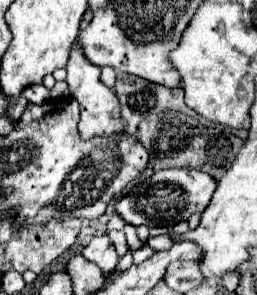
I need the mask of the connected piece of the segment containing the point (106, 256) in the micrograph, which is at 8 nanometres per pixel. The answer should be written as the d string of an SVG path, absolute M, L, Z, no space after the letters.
M100 236L100 238L94 238L88 246L82 248L82 256L88 258L90 262L96 262L104 274L110 274L114 272L116 268L116 262L118 262L118 254L110 242L108 236Z

